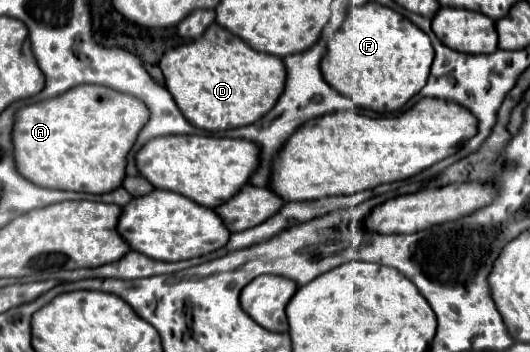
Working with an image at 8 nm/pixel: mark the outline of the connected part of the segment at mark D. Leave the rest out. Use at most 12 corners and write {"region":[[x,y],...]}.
{"region":[[217,23],[159,67],[205,131],[259,121],[283,59]]}

